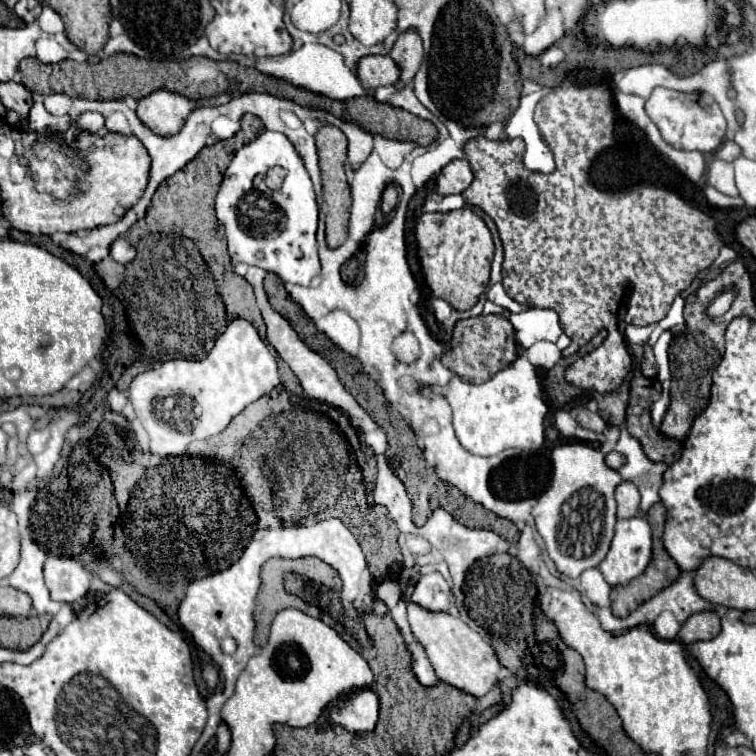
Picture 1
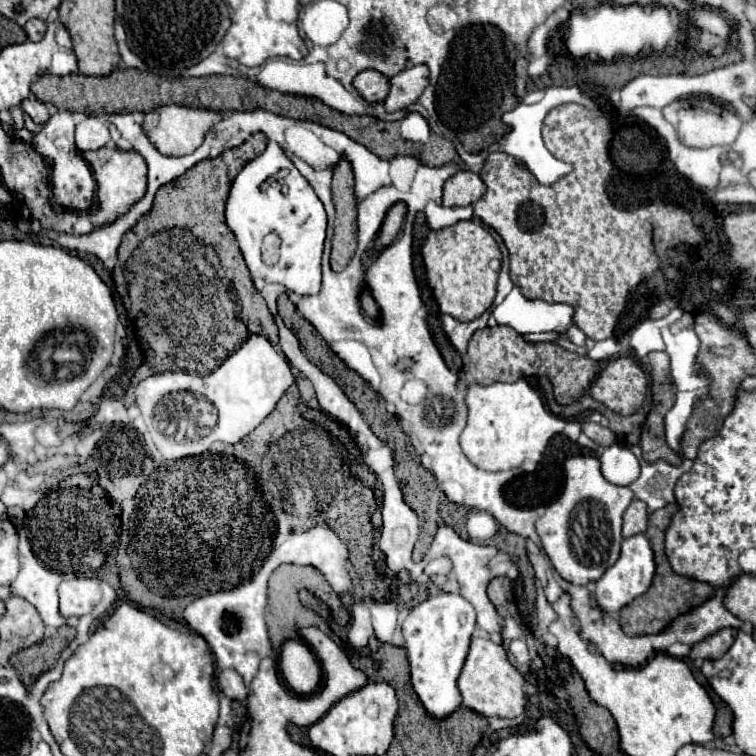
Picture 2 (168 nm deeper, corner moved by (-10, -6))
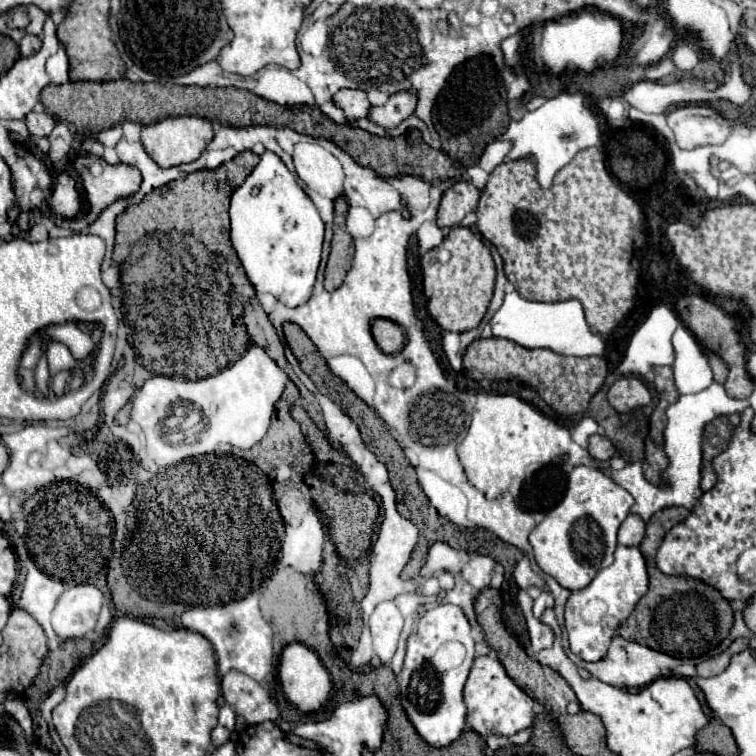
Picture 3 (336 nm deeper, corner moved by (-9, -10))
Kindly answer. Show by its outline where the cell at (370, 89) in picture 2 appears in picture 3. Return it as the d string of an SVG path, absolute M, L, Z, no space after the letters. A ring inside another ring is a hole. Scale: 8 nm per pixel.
M341 89L333 97L333 101L345 111L349 121L357 121L361 117L367 117L369 109L371 109L367 93L361 91L361 89Z

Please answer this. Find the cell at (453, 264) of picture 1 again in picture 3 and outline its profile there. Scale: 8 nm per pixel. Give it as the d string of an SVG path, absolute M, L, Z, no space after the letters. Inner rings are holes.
M457 225L451 227L447 237L441 243L441 249L451 253L451 259L441 263L437 259L439 249L431 249L421 259L423 269L423 293L427 297L427 309L435 317L441 329L447 331L469 331L475 329L493 297L495 287L495 263L489 247L483 243L479 235L475 235L469 227Z

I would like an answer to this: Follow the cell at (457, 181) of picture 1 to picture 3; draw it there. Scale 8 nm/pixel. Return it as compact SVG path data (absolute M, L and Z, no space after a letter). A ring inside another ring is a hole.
M459 181L453 187L449 187L441 197L437 225L439 227L459 225L467 213L475 211L479 195L481 195L479 189L473 187L473 183L469 181Z

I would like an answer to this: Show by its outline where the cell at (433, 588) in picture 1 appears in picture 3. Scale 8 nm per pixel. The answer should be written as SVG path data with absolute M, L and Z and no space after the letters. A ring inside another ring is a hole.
M441 603L419 617L417 629L407 639L407 655L401 671L401 705L413 727L431 747L453 743L465 729L463 685L475 659L471 625L461 607Z

